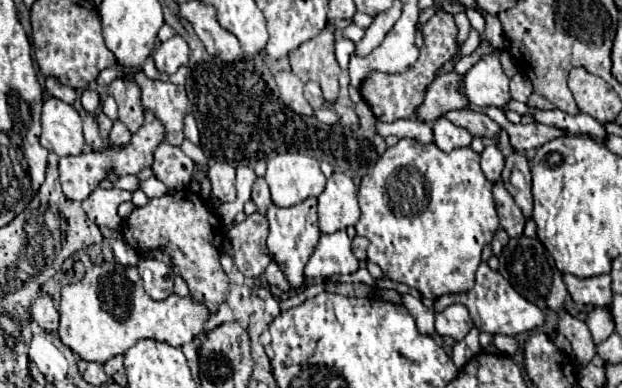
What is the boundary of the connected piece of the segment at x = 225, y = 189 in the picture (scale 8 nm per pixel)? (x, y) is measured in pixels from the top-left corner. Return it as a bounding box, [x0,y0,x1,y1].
[207,162,237,202]

